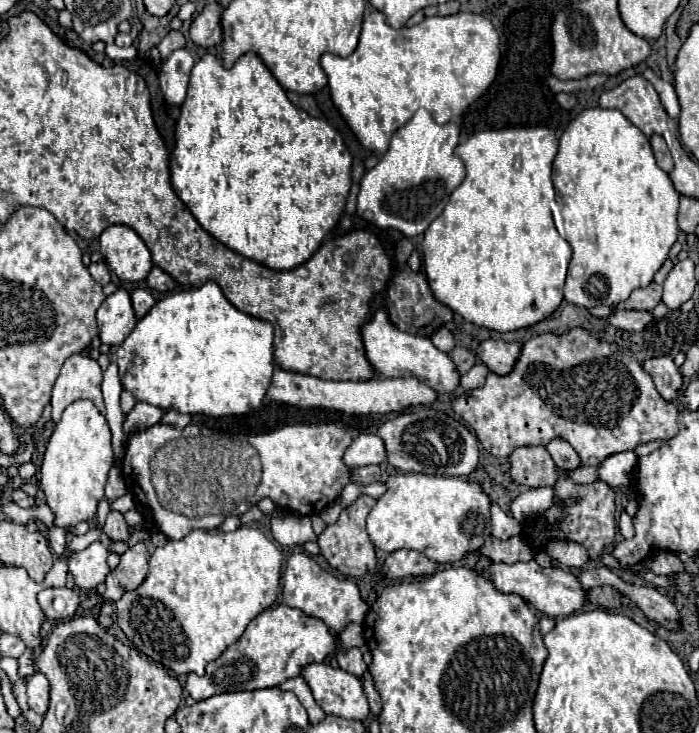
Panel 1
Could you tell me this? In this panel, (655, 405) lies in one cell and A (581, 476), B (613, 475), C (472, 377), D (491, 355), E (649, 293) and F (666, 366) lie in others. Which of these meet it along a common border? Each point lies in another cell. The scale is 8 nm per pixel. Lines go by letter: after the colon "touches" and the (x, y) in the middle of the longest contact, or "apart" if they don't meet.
A: touches (590, 465)
B: touches (614, 454)
C: touches (479, 387)
D: touches (512, 368)
E: apart
F: touches (656, 387)

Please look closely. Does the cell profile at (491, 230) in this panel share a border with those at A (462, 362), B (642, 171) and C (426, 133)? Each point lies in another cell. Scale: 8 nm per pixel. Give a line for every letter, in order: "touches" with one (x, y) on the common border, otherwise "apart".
A: apart
B: touches (553, 220)
C: touches (454, 188)

